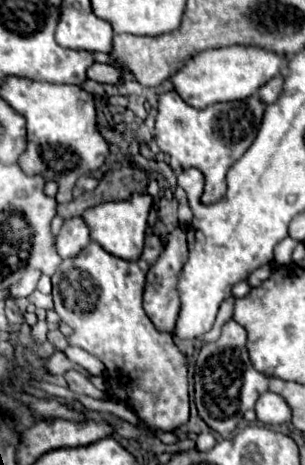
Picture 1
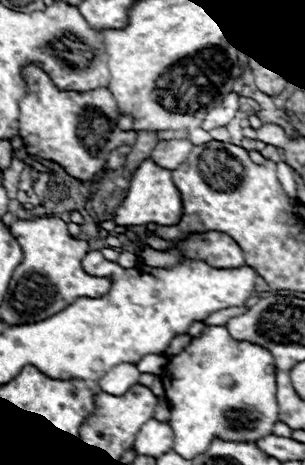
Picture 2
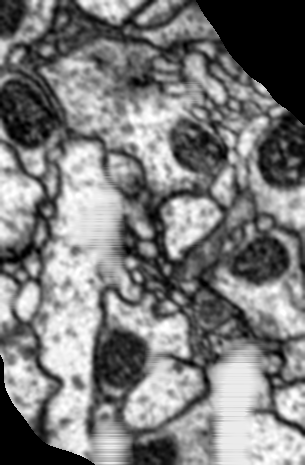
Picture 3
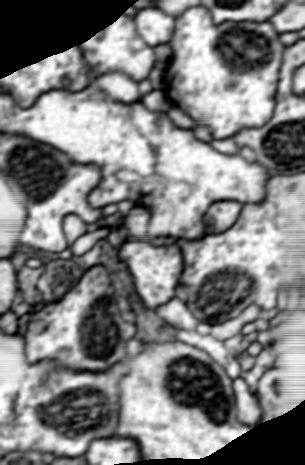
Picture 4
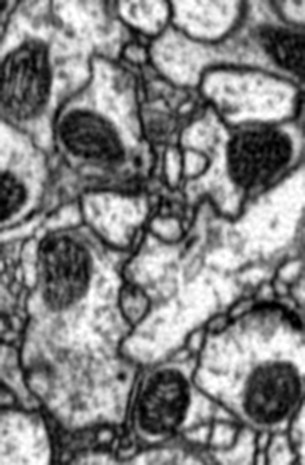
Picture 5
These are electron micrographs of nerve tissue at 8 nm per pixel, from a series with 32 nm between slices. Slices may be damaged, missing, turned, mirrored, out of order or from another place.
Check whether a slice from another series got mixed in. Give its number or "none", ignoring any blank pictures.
none

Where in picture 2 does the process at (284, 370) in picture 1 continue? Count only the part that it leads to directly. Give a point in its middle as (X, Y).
(224, 388)

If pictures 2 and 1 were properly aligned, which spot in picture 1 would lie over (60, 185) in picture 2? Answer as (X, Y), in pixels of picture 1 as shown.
(120, 135)

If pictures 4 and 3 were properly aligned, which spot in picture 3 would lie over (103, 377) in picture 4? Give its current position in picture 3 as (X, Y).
(302, 243)

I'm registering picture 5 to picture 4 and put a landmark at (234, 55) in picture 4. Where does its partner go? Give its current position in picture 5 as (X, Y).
(273, 382)

